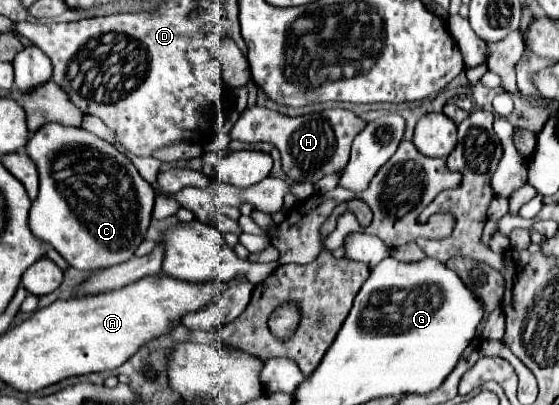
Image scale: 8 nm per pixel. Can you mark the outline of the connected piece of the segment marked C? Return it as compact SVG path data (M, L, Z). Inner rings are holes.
M45 124L39 128L27 142L27 154L39 172L39 194L29 210L31 232L39 240L49 242L69 262L69 266L79 270L101 270L127 262L145 238L155 202L151 184L141 178L135 164L113 144L101 140L89 130L63 124Z

